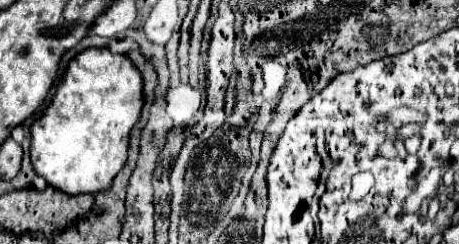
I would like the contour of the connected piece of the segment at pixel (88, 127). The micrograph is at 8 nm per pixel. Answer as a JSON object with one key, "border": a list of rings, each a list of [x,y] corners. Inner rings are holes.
{"border":[[[106,47],[82,51],[68,63],[56,97],[44,115],[30,127],[34,171],[68,195],[106,191],[128,159],[130,133],[142,107],[144,81],[126,55],[110,53]]]}

